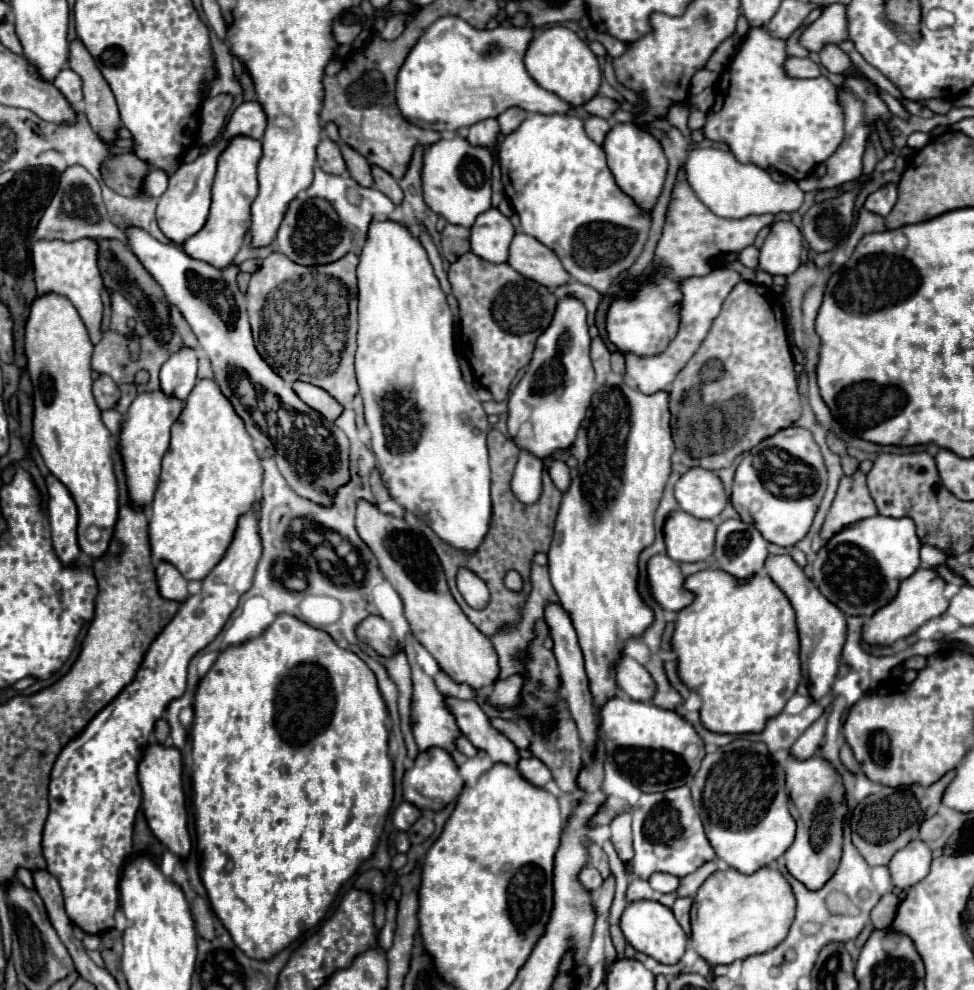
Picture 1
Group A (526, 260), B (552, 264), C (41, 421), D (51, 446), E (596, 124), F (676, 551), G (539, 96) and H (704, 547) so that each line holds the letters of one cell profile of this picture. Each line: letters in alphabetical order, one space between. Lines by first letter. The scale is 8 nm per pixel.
A B
C D
E
F H
G

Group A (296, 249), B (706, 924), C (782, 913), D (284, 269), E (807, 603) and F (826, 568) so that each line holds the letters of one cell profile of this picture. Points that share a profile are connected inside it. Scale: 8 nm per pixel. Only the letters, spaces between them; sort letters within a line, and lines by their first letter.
A
B C
D
E
F

